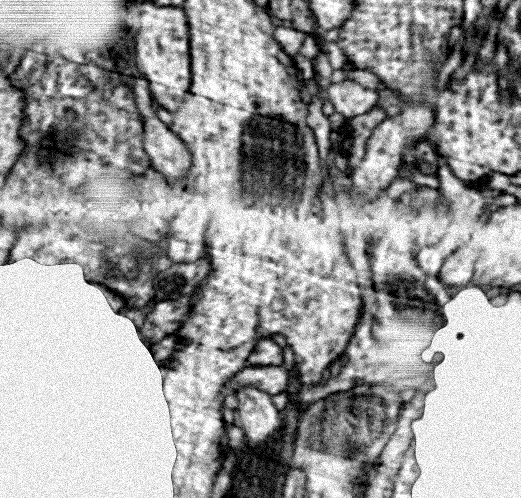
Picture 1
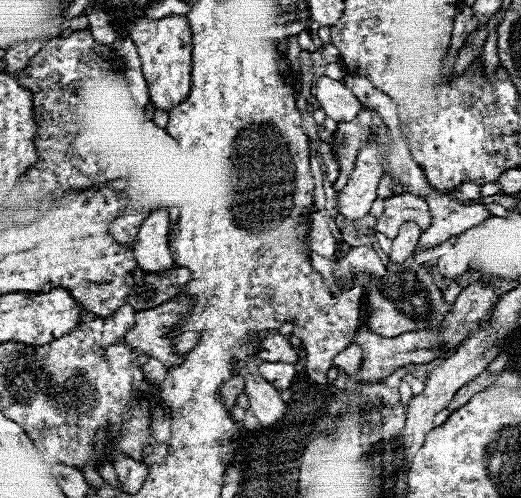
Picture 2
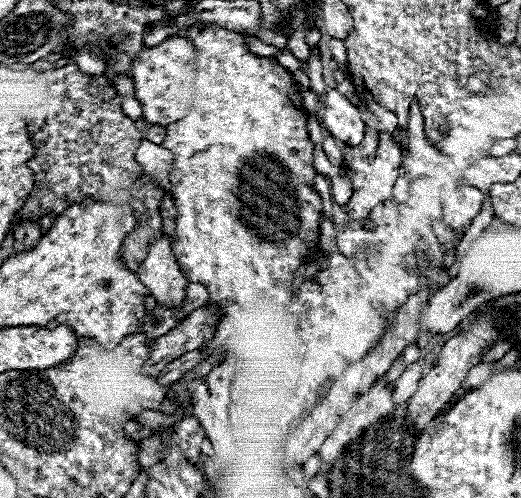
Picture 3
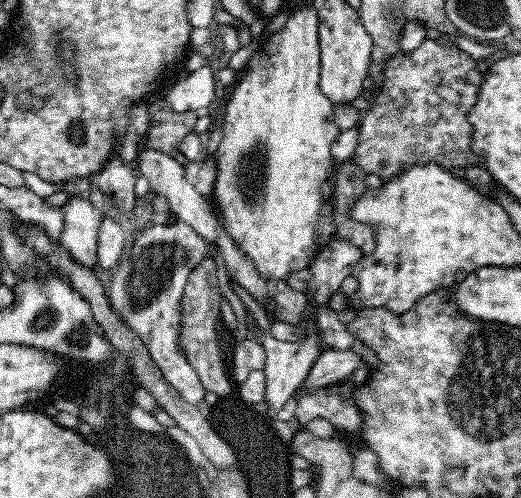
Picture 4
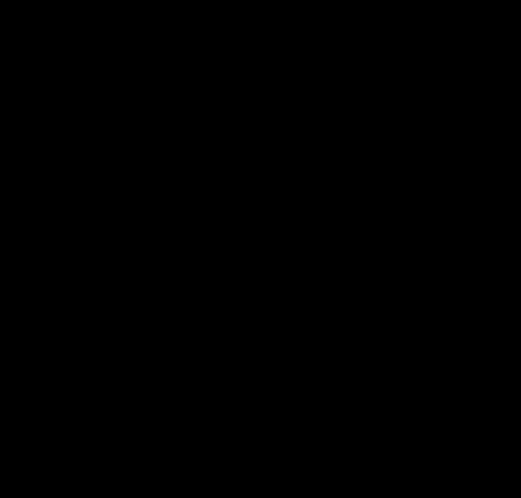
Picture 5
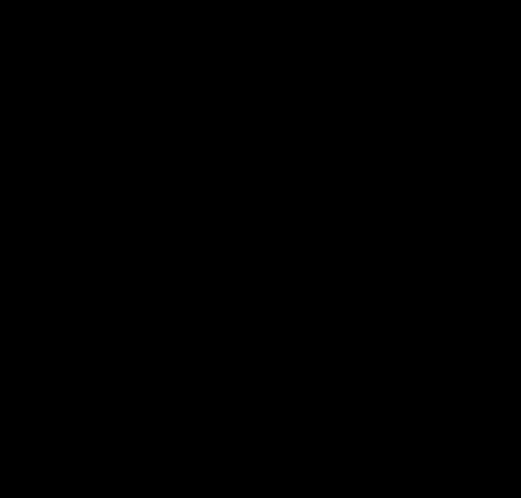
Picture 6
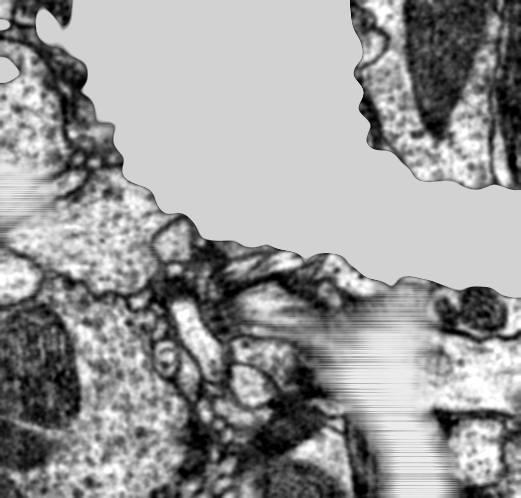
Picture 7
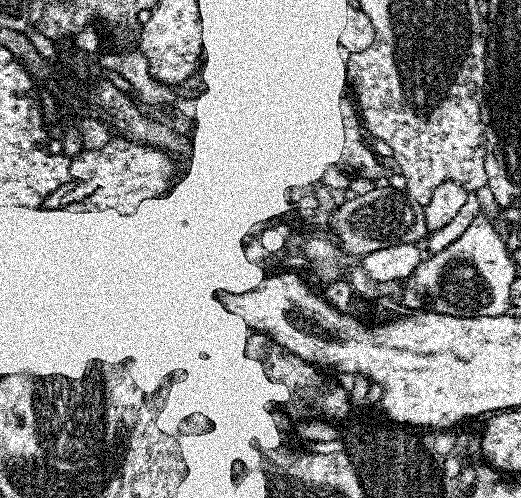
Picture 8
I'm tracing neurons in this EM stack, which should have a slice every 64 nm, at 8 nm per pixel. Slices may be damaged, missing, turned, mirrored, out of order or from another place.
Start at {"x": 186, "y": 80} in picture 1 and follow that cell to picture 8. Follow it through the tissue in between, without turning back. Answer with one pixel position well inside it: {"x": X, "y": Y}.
{"x": 173, "y": 39}

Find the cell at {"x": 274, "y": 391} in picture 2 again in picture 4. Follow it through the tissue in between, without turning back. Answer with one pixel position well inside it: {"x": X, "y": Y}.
{"x": 287, "y": 362}

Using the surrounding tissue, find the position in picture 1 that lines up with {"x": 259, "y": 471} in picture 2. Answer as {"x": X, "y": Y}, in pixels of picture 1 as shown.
{"x": 246, "y": 478}

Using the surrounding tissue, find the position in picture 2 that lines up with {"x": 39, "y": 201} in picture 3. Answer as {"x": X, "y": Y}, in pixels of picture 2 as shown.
{"x": 40, "y": 177}

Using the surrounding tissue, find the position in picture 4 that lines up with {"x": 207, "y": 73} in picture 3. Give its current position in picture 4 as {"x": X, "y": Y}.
{"x": 310, "y": 43}

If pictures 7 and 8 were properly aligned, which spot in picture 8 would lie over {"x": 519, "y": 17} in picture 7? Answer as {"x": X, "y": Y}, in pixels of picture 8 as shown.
{"x": 501, "y": 28}

